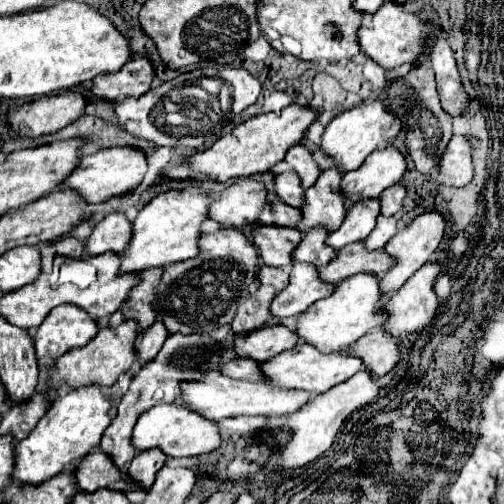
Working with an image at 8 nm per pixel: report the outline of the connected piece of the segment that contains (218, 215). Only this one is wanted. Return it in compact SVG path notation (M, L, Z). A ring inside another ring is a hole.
M237 179L209 205L207 219L217 221L221 227L245 227L257 221L257 215L267 205L267 191L263 183L253 179Z

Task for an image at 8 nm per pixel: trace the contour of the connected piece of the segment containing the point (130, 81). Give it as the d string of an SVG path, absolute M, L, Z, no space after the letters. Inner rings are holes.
M135 57L117 73L97 75L91 83L91 93L101 101L117 101L123 97L141 97L151 89L155 77L153 65L145 57Z

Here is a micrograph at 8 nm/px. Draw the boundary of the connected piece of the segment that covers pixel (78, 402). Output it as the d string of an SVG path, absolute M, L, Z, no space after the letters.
M89 385L69 391L53 401L37 427L15 445L15 467L11 479L19 485L41 485L63 469L77 465L95 445L99 445L103 431L109 427L111 401L101 387Z

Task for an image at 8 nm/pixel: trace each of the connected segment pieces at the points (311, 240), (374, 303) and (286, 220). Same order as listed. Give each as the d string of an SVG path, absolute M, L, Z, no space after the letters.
M315 229L315 231L305 233L301 237L301 243L297 245L297 251L293 251L293 261L313 263L319 269L325 267L335 255L335 251L325 245L325 239L327 239L325 229Z
M353 275L337 283L329 297L315 301L305 313L301 313L297 319L295 333L301 341L317 347L321 353L345 351L361 335L385 323L387 317L375 313L377 307L383 307L385 297L387 295L381 295L379 291L379 279L375 275Z
M275 201L275 203L271 203L271 211L273 211L273 217L275 217L275 223L281 225L281 227L295 225L295 223L301 219L301 211L295 209L295 207L285 205L283 201Z

